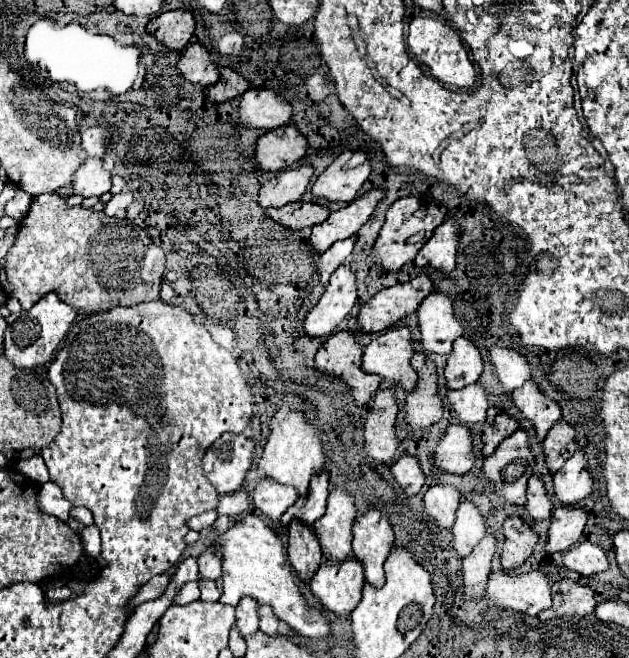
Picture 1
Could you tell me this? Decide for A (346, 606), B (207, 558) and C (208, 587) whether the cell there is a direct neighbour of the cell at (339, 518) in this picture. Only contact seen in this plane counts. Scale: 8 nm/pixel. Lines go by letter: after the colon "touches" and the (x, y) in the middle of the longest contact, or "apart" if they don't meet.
A: touches (337, 559)
B: apart
C: apart

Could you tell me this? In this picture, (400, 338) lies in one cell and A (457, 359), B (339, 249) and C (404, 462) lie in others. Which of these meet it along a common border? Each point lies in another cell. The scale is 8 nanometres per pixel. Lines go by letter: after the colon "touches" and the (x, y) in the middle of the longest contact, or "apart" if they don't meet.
A: apart
B: apart
C: apart

